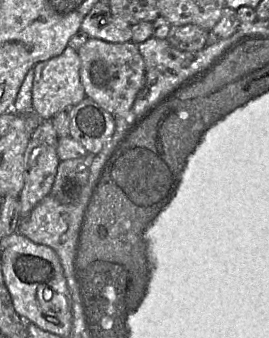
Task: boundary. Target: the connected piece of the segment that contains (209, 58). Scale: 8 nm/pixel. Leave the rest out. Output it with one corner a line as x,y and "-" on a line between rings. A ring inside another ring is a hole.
153,36
137,44
145,64
145,84
135,99
131,114
135,115
136,120
143,118
178,88
205,71
231,44
232,36
212,45
206,45
203,49
194,52
181,51
173,47
167,39

